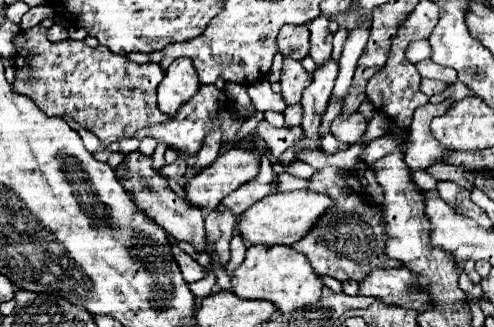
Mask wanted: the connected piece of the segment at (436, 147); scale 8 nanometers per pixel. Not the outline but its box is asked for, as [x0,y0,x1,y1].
[404,100,452,170]

